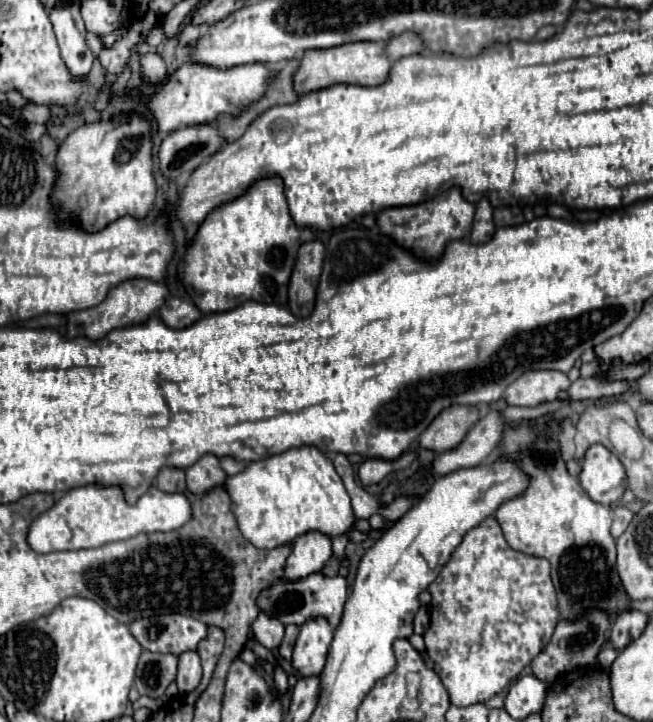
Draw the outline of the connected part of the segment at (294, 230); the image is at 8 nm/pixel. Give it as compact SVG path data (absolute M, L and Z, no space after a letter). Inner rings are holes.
M263 178L243 196L219 206L203 220L195 240L187 244L187 254L181 264L181 282L195 306L205 314L237 308L241 298L285 306L297 250L311 238L313 232L309 228L295 226L281 178Z

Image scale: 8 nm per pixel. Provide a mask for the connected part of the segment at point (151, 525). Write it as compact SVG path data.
M87 484L81 488L73 488L59 496L55 506L47 510L43 516L37 516L29 528L29 544L35 552L55 552L55 550L81 550L81 548L97 548L109 542L127 540L141 532L173 532L191 520L191 500L181 492L163 492L157 486L151 486L135 504L127 504L125 492L119 486L99 486Z

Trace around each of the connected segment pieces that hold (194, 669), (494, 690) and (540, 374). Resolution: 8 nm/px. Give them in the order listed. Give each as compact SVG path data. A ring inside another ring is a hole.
M183 652L179 656L179 670L177 670L177 686L179 686L179 692L187 694L191 690L197 688L199 680L201 680L201 660L199 660L199 654L197 652Z
M493 516L485 518L479 526L471 528L463 536L461 544L443 564L439 576L429 584L429 592L431 628L423 636L427 654L431 660L435 660L435 672L449 690L451 704L459 706L487 702L507 688L545 648L559 622L557 594L551 582L549 562L545 558L527 556L513 550Z
M535 370L525 372L513 384L507 386L503 398L509 406L539 406L543 402L553 402L559 390L569 388L569 378L555 370Z

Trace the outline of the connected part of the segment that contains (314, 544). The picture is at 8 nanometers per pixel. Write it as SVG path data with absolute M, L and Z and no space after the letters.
M317 530L305 532L293 540L293 552L287 558L283 576L287 576L287 580L297 580L299 576L319 572L331 554L331 536Z

